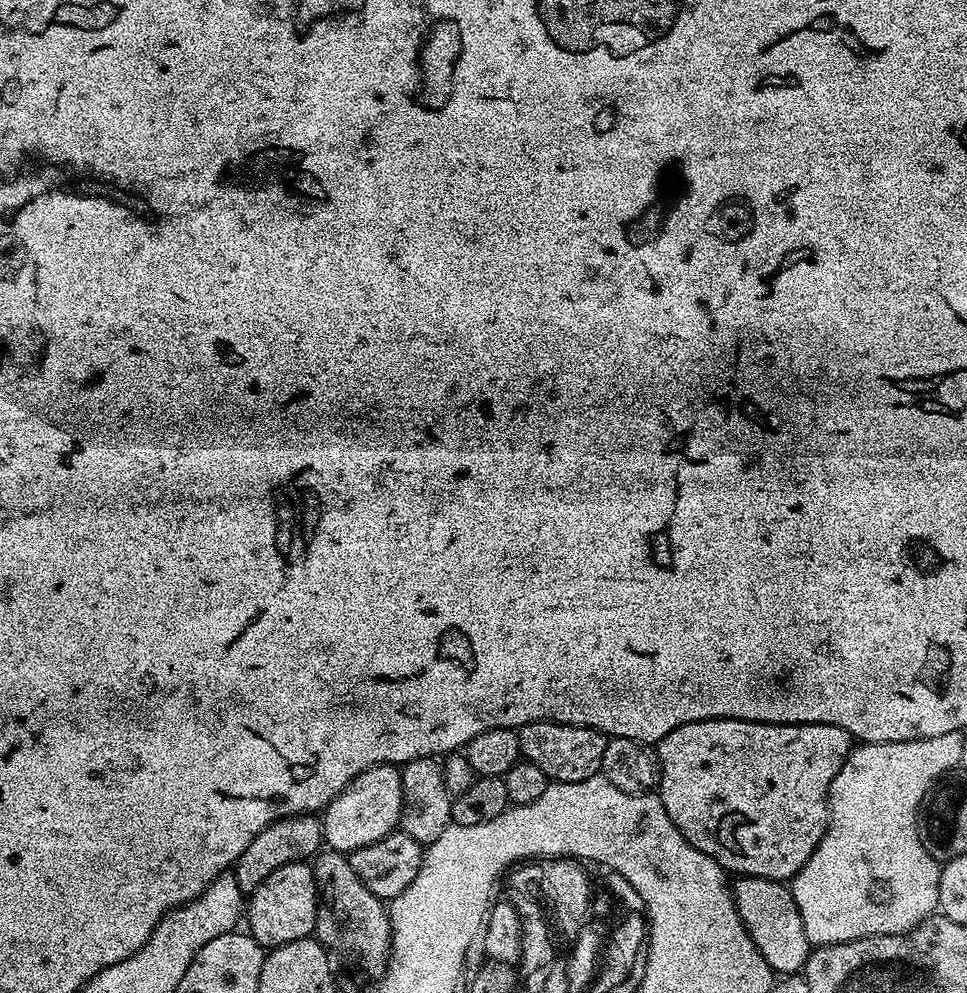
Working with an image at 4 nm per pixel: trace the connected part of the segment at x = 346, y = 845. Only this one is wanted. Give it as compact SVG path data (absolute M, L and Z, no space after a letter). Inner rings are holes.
M394 764L367 768L351 780L322 810L322 840L333 852L351 854L397 831L402 810L402 778Z

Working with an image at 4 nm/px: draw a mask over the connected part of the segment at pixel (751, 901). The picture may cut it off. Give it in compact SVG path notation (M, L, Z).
M742 876L731 885L731 890L740 921L744 923L744 928L764 961L772 967L773 973L791 974L800 971L808 960L810 945L806 930L802 930L802 914L798 914L791 887L779 880Z

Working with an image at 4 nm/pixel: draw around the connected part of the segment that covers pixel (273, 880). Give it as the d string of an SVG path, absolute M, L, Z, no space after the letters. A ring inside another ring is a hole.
M297 862L278 866L278 870L274 870L274 874L270 874L270 878L266 878L266 882L258 885L247 897L247 931L265 950L277 948L286 942L298 942L316 931L317 903L316 879L311 863Z

